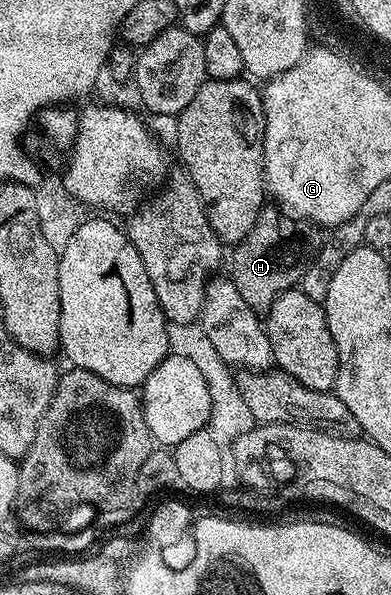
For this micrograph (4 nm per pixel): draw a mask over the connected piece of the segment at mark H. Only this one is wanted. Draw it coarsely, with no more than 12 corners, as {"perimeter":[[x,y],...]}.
{"perimeter":[[264,206],[229,277],[266,316],[323,248],[316,224]]}

